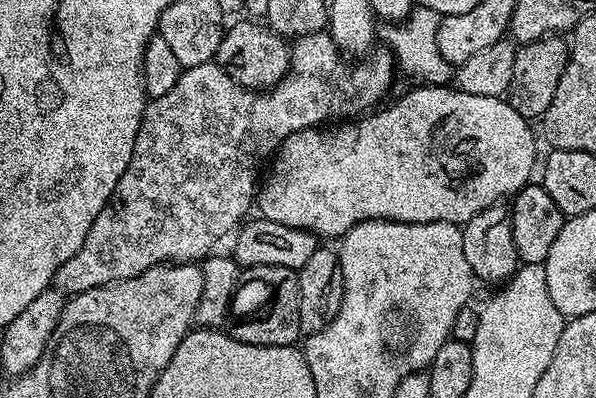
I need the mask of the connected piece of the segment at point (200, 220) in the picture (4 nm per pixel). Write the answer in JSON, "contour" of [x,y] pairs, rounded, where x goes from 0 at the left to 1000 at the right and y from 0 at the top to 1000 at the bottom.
{"contour":[[[549,75],[512,80],[498,88],[495,98],[488,103],[487,128],[490,136],[490,156],[483,181],[466,209],[456,214],[456,219],[448,226],[436,229],[426,221],[408,221],[393,196],[386,196],[386,186],[381,176],[357,156],[352,161],[341,161],[339,166],[307,173],[299,196],[299,206],[292,206],[292,226],[284,226],[280,236],[260,244],[260,249],[243,269],[242,304],[235,309],[235,324],[228,339],[228,354],[225,357],[225,387],[218,397],[215,422],[205,437],[205,447],[191,477],[188,500],[183,503],[178,520],[171,528],[171,538],[164,538],[158,568],[151,573],[151,588],[144,588],[144,608],[138,608],[138,628],[131,628],[131,638],[124,638],[124,648],[112,653],[111,661],[94,681],[94,701],[91,706],[92,721],[99,724],[101,731],[109,739],[126,739],[129,734],[169,724],[180,714],[191,714],[198,704],[216,704],[227,693],[237,693],[245,678],[262,673],[268,663],[320,663],[324,658],[341,656],[344,646],[361,626],[356,621],[359,621],[383,580],[388,585],[391,575],[418,540],[418,535],[414,538],[416,530],[424,530],[433,465],[440,452],[440,435],[445,430],[453,394],[461,384],[463,374],[468,372],[470,362],[482,342],[508,322],[527,322],[542,314],[545,307],[562,304],[565,296],[602,294],[606,286],[629,274],[633,264],[639,259],[636,251],[649,236],[651,219],[658,211],[661,141],[656,128],[651,128],[653,133],[626,128],[622,136],[612,138],[609,148],[602,153],[606,161],[601,163],[599,171],[589,171],[589,166],[576,151],[574,143],[577,141],[570,121],[565,118],[565,111],[557,98],[555,80]]]}

